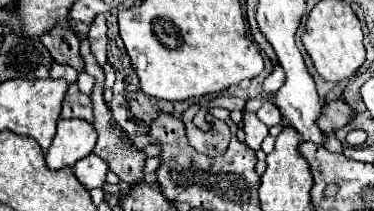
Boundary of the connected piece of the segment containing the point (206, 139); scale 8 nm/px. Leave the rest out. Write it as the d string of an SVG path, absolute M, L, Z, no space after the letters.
M192 105L184 111L182 115L182 121L186 125L186 137L190 141L190 145L198 151L198 153L204 153L208 157L216 157L216 155L222 155L228 147L228 141L230 141L230 131L228 131L228 125L224 121L216 121L212 125L212 129L208 133L200 131L194 123L192 123L192 117L196 115L196 111L200 109L200 105Z

